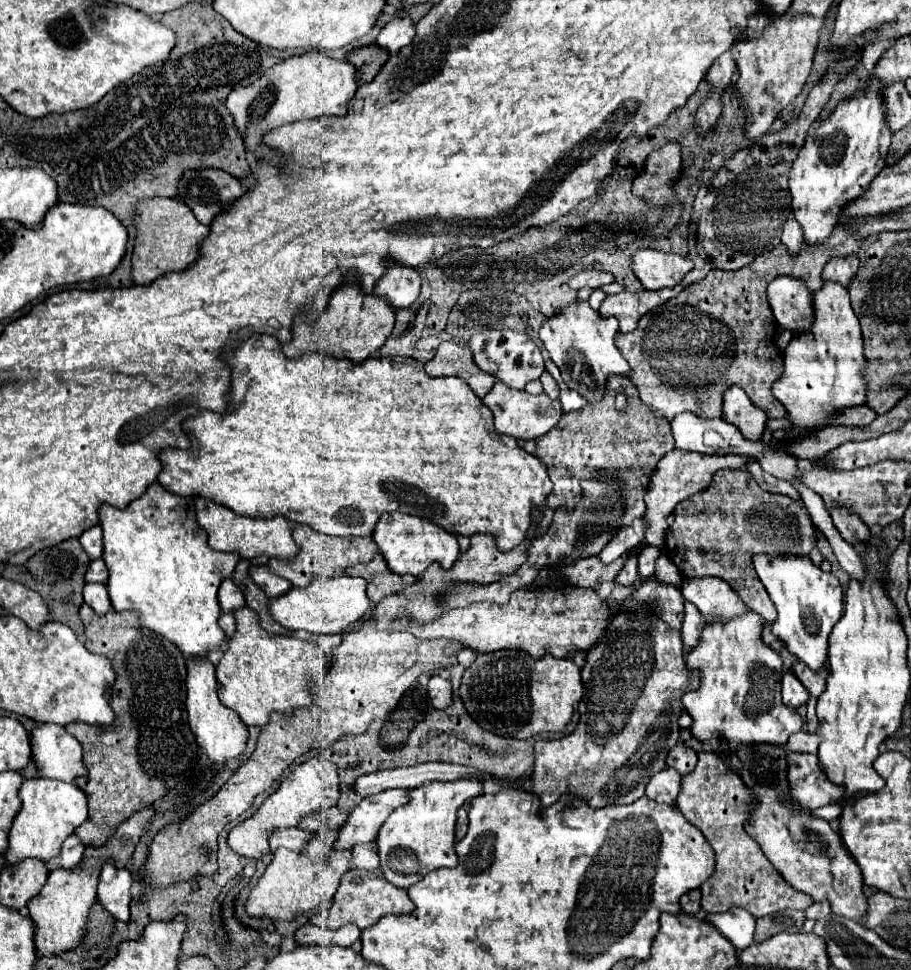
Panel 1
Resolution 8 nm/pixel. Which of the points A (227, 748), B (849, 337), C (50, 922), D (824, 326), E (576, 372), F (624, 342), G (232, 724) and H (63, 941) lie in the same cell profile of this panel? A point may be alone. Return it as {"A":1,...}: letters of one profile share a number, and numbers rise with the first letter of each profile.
{"A":1,"B":2,"C":3,"D":2,"E":4,"F":5,"G":1,"H":3}

